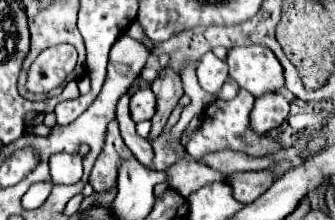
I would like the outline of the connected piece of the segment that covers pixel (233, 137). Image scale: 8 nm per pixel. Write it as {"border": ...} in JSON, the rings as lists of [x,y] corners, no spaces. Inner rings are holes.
{"border":[[[241,89],[237,93],[237,97],[231,99],[231,101],[217,99],[215,103],[211,103],[207,107],[207,111],[205,111],[205,119],[203,119],[201,129],[195,131],[189,137],[189,143],[185,145],[189,155],[193,155],[195,159],[201,159],[203,155],[213,153],[213,151],[221,151],[221,149],[243,151],[243,153],[251,153],[255,157],[265,157],[265,155],[277,153],[281,149],[281,145],[277,141],[273,141],[269,135],[257,135],[249,127],[249,113],[253,109],[253,103],[255,103],[255,97],[249,91],[245,91],[245,89]]]}

